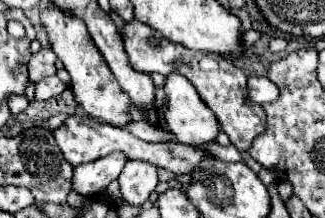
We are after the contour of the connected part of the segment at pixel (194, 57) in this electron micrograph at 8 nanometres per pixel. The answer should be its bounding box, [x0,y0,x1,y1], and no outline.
[121,20,267,150]

